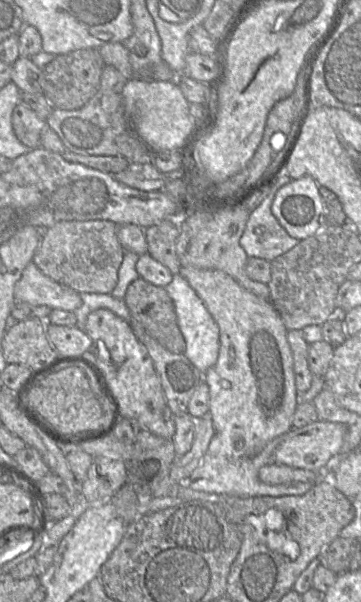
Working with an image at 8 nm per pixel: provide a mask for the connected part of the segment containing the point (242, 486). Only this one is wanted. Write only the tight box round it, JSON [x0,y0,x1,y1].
[178,267,315,497]

